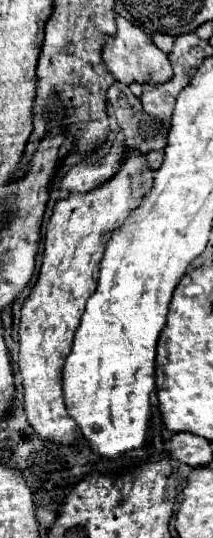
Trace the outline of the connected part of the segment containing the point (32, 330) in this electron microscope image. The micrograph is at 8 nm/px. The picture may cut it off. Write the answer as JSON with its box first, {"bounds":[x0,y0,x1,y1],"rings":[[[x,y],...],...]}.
{"bounds":[18,151,154,445],"rings":[[[138,151],[128,153],[120,173],[114,179],[88,193],[70,193],[68,199],[58,201],[46,225],[44,259],[40,275],[32,293],[22,305],[18,357],[24,387],[26,419],[42,441],[52,441],[56,445],[72,445],[76,439],[76,423],[72,421],[64,405],[60,369],[64,369],[64,357],[72,351],[74,333],[80,325],[84,305],[88,297],[96,291],[96,273],[108,239],[114,231],[120,229],[130,211],[140,205],[142,197],[152,187],[154,171],[150,171],[144,163],[146,157]]]}

